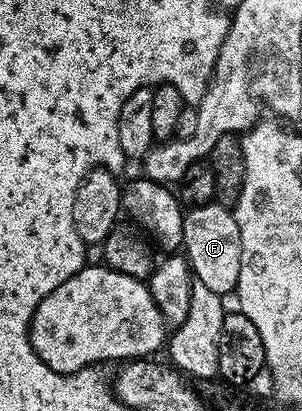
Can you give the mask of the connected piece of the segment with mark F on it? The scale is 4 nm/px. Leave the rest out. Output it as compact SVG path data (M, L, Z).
M217 202L190 208L184 215L182 248L197 283L208 286L208 290L223 298L237 289L240 278L240 226L236 226L231 209Z

